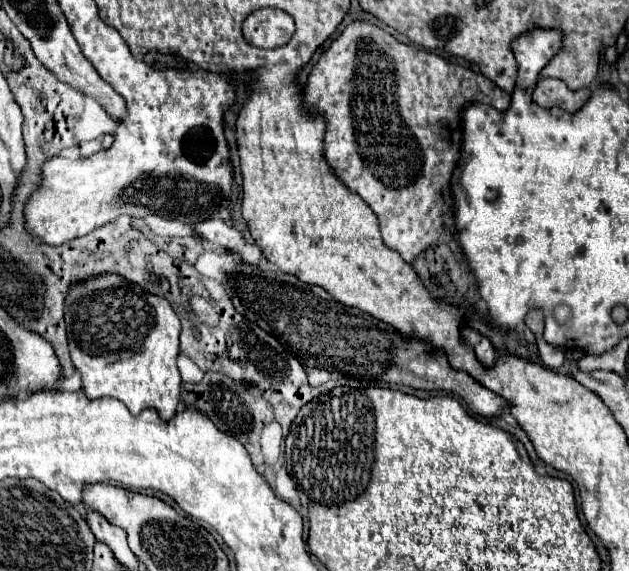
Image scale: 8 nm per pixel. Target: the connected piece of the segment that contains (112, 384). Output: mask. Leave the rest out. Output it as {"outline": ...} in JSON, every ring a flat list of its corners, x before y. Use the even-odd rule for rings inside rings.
{"outline":[[97,277,83,281,81,285,73,285,65,307,71,361,81,373,83,393,89,399,119,399,133,415,139,415,143,409,155,409,163,421,169,421,177,413,181,397,181,377,177,369,181,321,171,303,163,297,137,289,137,285,121,281,121,277]]}

